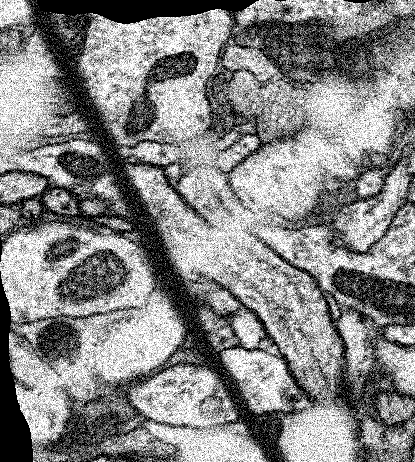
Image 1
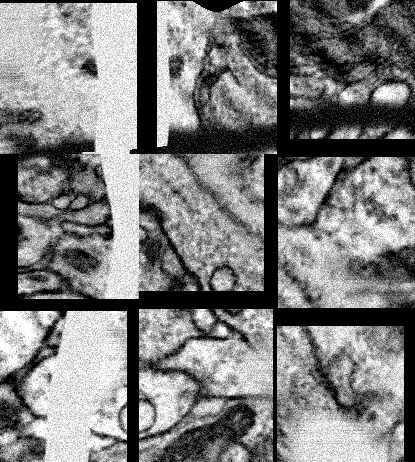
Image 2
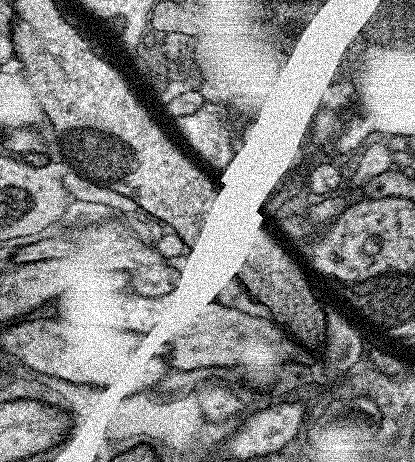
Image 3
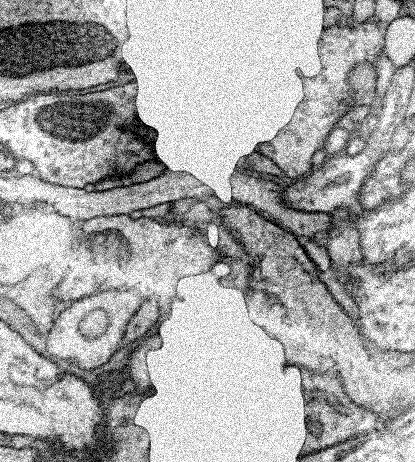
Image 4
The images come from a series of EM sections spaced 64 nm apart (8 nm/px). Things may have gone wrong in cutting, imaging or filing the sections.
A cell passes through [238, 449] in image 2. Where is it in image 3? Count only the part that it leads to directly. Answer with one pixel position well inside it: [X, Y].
[221, 405]

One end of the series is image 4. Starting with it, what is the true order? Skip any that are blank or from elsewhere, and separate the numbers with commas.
4, 2, 1, 3

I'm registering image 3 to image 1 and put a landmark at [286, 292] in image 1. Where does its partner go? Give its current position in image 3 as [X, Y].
[265, 258]

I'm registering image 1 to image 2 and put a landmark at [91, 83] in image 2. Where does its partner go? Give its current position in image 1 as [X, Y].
[164, 80]

